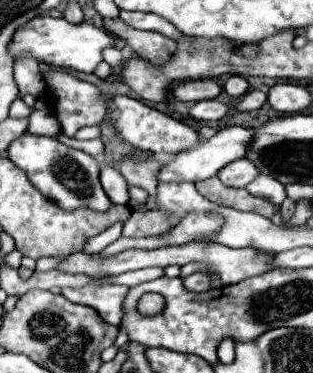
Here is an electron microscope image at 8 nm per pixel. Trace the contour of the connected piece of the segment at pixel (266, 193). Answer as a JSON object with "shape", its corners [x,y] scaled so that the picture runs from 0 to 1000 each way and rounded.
{"shape":[[[827,469],[808,491],[789,496],[789,512],[796,512],[802,523],[815,523],[815,528],[853,534],[853,539],[872,544],[885,560],[891,560],[898,544],[911,539],[911,534],[904,534],[911,501],[904,501],[885,480],[872,480],[866,469]]]}

